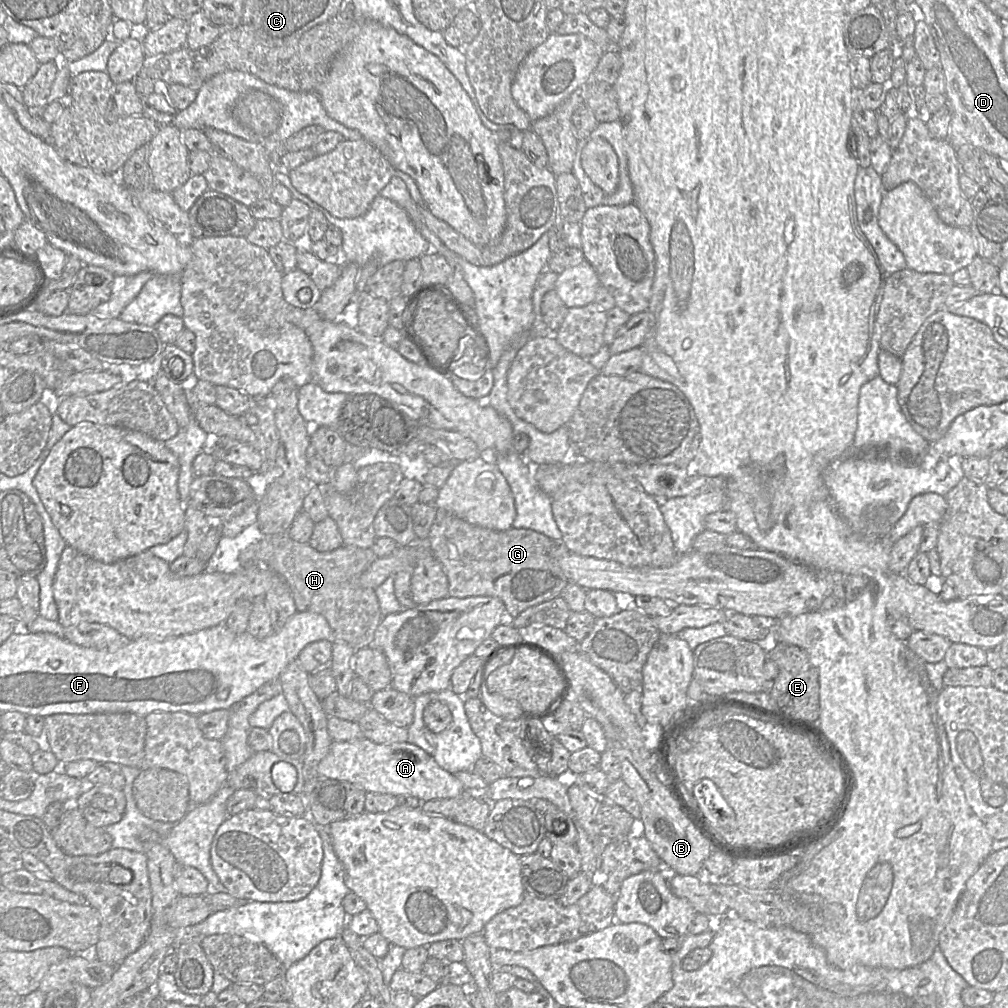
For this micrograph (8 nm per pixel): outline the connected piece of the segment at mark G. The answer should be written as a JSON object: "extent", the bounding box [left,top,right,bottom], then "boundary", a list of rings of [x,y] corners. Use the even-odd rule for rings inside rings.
{"extent":[427,508,570,619],"boundary":[[[439,508],[427,539],[430,553],[441,563],[447,575],[449,597],[490,596],[499,598],[505,604],[507,619],[517,617],[529,607],[560,597],[563,589],[570,583],[549,555],[550,550],[558,543],[560,541],[530,529],[512,527],[506,531],[496,531],[481,528]]]}

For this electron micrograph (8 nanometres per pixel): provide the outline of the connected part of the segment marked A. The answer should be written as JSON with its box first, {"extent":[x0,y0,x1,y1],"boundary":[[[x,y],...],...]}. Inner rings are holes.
{"extent":[318,738,466,802],"boundary":[[[366,738],[346,742],[333,741],[328,754],[318,765],[319,777],[327,777],[350,782],[365,792],[391,794],[396,797],[409,795],[426,802],[435,799],[448,799],[460,796],[466,791],[455,775],[442,769],[428,753],[409,742],[376,744]]]}

